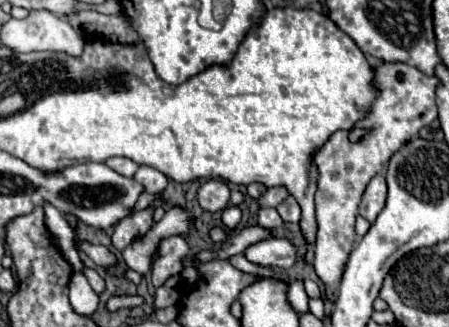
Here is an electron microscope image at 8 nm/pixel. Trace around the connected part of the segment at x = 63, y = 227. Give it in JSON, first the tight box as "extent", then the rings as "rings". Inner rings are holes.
{"extent":[44,203,84,271],"rings":[[[44,203],[44,213],[46,213],[46,225],[48,225],[48,229],[50,229],[50,231],[58,237],[58,241],[60,241],[60,249],[62,249],[62,253],[64,253],[64,259],[72,265],[74,271],[84,269],[84,263],[82,263],[82,259],[80,259],[80,255],[78,255],[78,251],[76,251],[76,247],[74,247],[74,231],[72,231],[72,227],[66,223],[64,215],[62,215],[56,207],[52,207],[50,203]]]}

